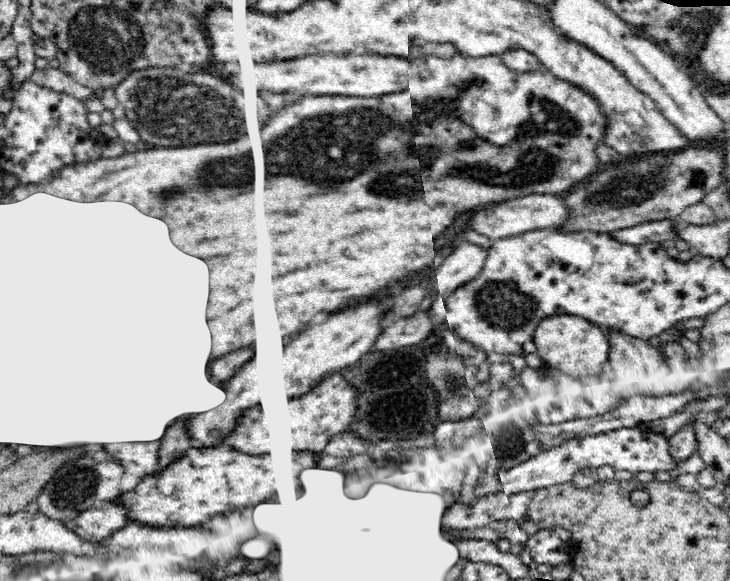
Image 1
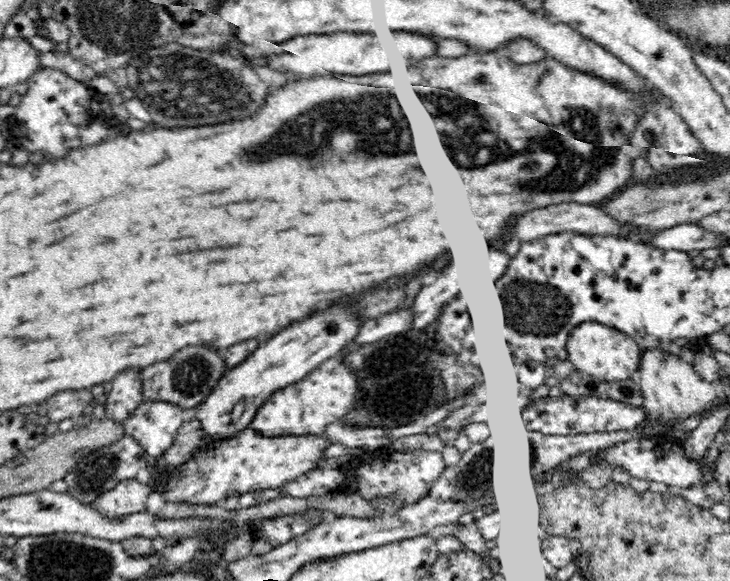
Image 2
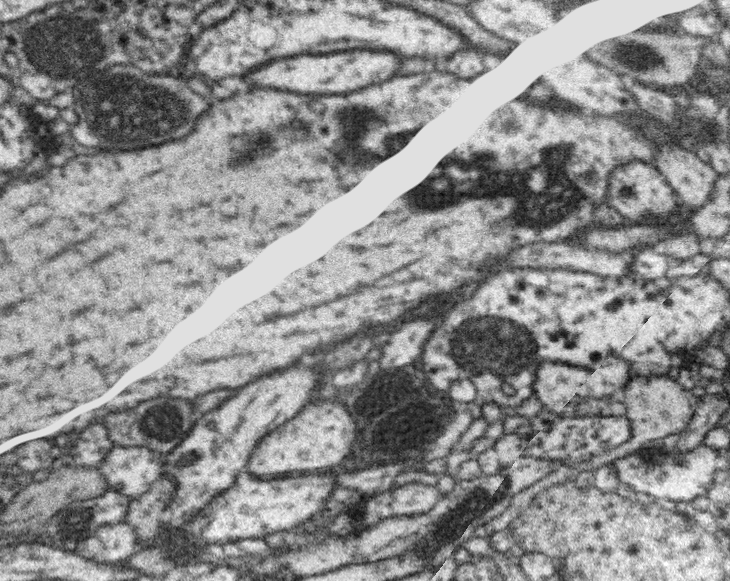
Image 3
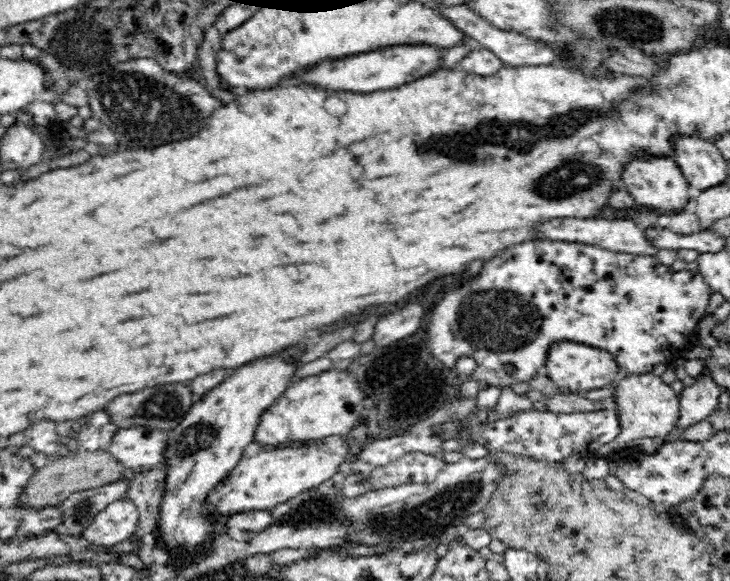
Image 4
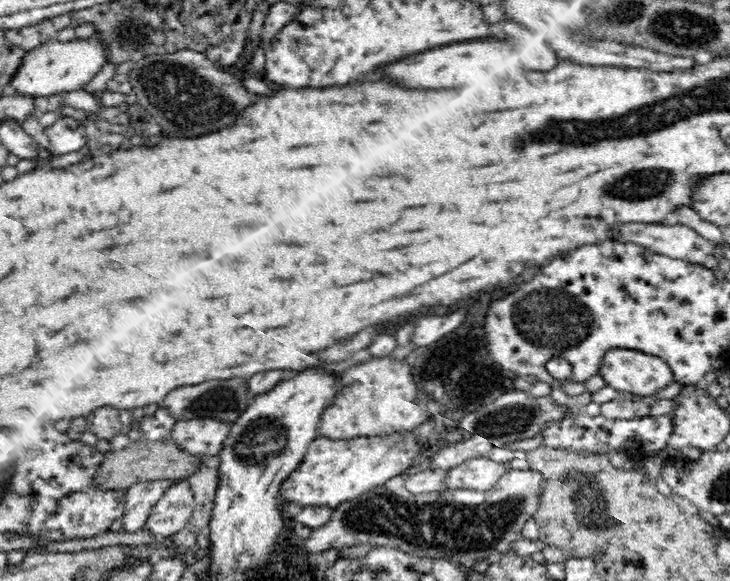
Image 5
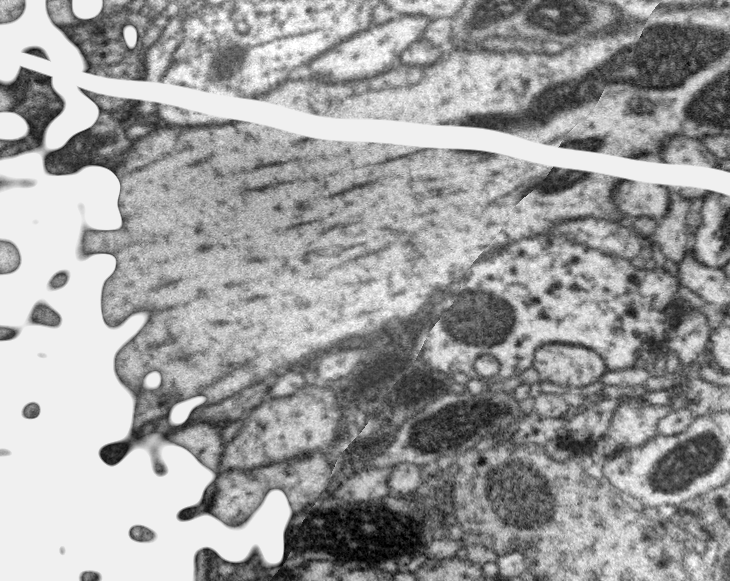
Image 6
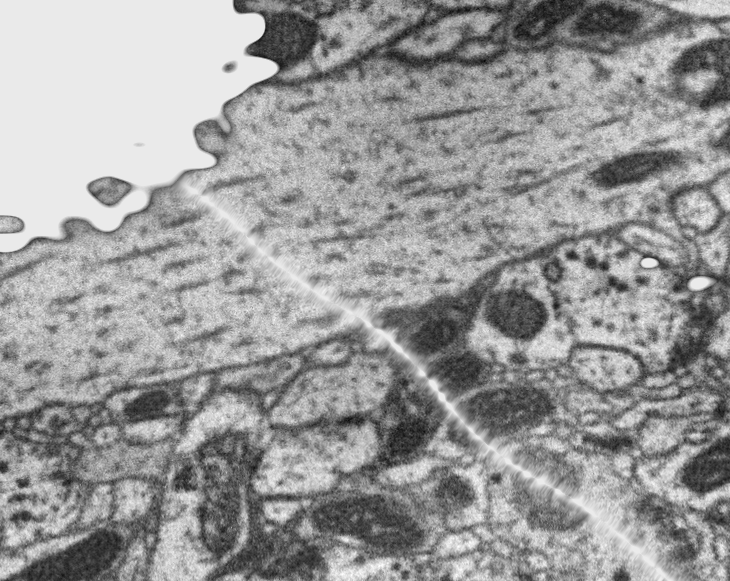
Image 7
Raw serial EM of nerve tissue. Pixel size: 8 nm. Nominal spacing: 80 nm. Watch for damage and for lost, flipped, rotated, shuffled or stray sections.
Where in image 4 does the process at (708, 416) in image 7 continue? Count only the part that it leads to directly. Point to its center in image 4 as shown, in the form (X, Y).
(647, 408)

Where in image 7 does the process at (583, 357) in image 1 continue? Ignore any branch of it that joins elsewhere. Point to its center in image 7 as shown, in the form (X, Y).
(608, 371)

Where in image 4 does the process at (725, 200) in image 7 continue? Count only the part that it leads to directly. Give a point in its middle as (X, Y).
(704, 167)

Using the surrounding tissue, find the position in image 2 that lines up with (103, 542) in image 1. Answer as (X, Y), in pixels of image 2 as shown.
(121, 523)

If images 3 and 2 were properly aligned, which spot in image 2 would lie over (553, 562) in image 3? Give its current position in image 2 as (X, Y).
(569, 545)

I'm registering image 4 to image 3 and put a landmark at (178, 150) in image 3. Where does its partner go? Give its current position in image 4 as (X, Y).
(201, 152)

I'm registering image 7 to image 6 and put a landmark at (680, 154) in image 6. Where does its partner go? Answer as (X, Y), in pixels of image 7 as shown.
(723, 180)

